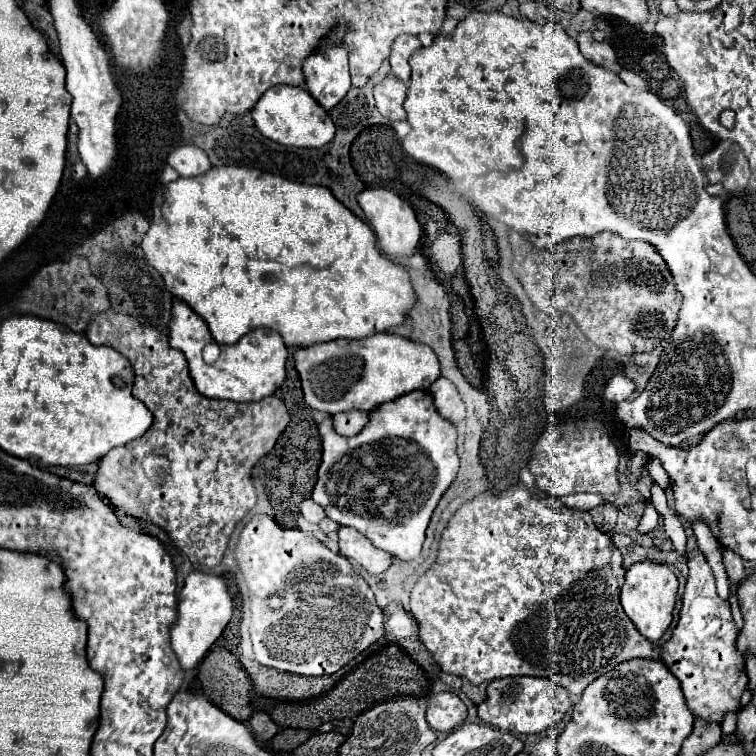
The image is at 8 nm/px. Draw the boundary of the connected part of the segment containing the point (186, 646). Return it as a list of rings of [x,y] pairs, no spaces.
[[[190,572],[184,580],[184,588],[178,596],[178,622],[172,626],[172,648],[184,670],[190,670],[210,650],[210,646],[222,636],[232,618],[232,598],[222,576],[210,572]]]

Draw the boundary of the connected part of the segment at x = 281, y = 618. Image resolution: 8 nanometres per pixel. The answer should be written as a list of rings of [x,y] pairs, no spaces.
[[[258,514],[244,526],[240,534],[236,558],[250,588],[250,634],[256,660],[262,666],[302,676],[328,676],[338,672],[352,658],[362,654],[384,636],[384,614],[376,606],[374,594],[364,578],[342,554],[334,554],[310,532],[302,532],[296,528],[284,530],[276,526],[270,516]]]

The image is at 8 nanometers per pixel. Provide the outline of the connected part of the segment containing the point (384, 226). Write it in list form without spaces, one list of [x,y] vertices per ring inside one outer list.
[[[364,188],[358,196],[356,196],[360,208],[364,210],[366,220],[370,222],[372,232],[376,234],[382,252],[392,258],[392,260],[400,260],[400,258],[408,258],[414,254],[416,244],[420,240],[420,224],[414,216],[412,206],[402,200],[398,194],[394,194],[392,190],[386,188]]]

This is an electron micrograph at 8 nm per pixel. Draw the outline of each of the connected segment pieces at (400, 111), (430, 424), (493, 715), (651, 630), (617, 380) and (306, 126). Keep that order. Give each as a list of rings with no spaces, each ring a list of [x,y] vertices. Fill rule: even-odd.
[[[388,74],[376,88],[374,88],[374,98],[376,98],[376,108],[382,116],[388,120],[406,120],[406,110],[404,110],[404,100],[406,100],[406,90],[408,86],[398,80],[396,76]]]
[[[414,390],[392,402],[378,406],[376,410],[370,412],[370,422],[354,438],[344,438],[336,434],[336,430],[332,428],[332,416],[326,416],[318,424],[318,432],[322,436],[322,464],[314,488],[318,496],[316,492],[312,492],[312,500],[320,504],[334,522],[338,522],[340,526],[356,528],[360,534],[368,536],[368,540],[374,546],[390,552],[398,560],[408,562],[410,558],[418,558],[422,542],[426,538],[426,528],[432,510],[436,508],[438,500],[452,484],[458,472],[456,428],[448,420],[440,418],[440,414],[436,414],[432,394],[428,390]],[[342,464],[348,464],[352,468],[350,478],[346,478],[342,472],[332,470]]]
[[[510,676],[488,684],[486,700],[478,704],[478,718],[486,724],[510,730],[514,734],[538,734],[548,726],[560,722],[570,708],[572,708],[570,694],[562,686],[556,686],[552,680]]]
[[[636,562],[630,566],[626,572],[626,582],[622,586],[620,594],[620,604],[628,618],[636,624],[638,632],[656,642],[662,638],[662,634],[668,630],[672,624],[672,610],[676,602],[676,590],[678,590],[678,580],[674,572],[666,564],[656,564],[656,562]]]
[[[616,374],[608,382],[608,386],[604,390],[604,396],[610,402],[622,402],[622,400],[630,398],[630,394],[634,394],[634,392],[636,392],[636,384],[632,380],[628,380],[624,374]]]
[[[272,86],[264,96],[256,102],[252,110],[252,118],[262,136],[282,144],[296,148],[320,148],[334,138],[334,122],[328,112],[320,108],[320,104],[310,96],[306,88],[300,86]]]

